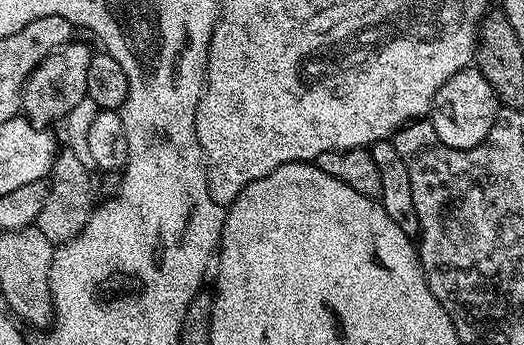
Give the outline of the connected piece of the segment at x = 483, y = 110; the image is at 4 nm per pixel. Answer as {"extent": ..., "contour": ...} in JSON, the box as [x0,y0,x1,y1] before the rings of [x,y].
{"extent":[427,65,499,149],"contour":[[[470,65],[455,73],[455,77],[451,77],[451,81],[435,93],[427,118],[443,145],[451,149],[471,149],[483,142],[487,133],[491,133],[498,110],[499,100],[491,85],[487,85],[487,77],[483,77],[476,66]]]}

